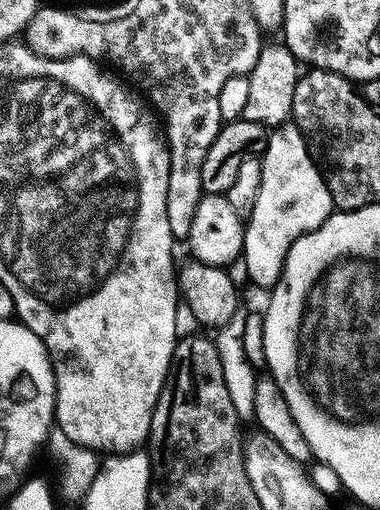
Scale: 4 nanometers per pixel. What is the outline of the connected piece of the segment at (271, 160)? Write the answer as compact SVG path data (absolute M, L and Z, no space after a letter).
M283 123L269 130L266 147L260 154L258 182L260 191L256 191L256 203L252 203L252 211L244 221L240 256L248 267L249 284L259 285L263 291L269 291L280 279L282 264L292 242L300 235L320 227L320 223L324 223L324 219L328 219L330 214L335 212L335 207L332 195L326 186L326 180L322 177L322 170L310 156L306 140L293 123Z

